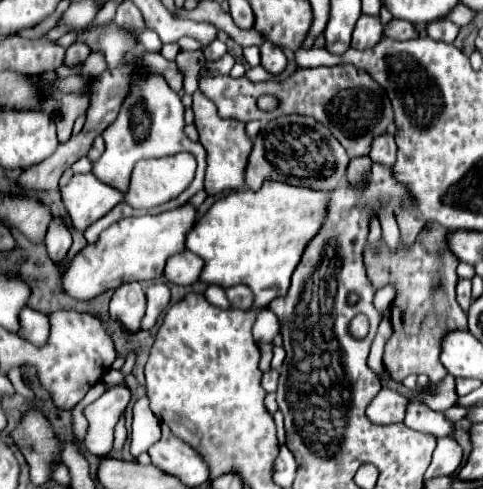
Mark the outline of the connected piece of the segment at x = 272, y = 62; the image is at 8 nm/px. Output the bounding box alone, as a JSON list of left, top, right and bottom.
[261,41,287,75]

